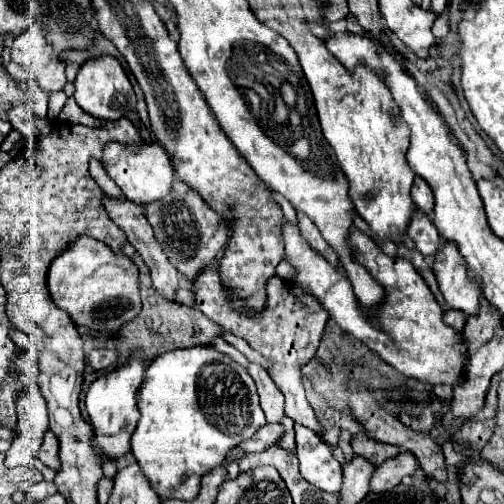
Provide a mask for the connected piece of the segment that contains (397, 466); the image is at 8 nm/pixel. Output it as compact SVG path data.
M390 458L384 464L376 466L372 480L370 480L370 490L372 492L388 492L392 490L404 476L412 474L418 468L416 458Z

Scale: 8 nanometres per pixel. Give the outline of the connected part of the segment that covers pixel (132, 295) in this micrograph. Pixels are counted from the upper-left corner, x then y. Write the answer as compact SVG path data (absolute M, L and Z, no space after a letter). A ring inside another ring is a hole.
M78 236L52 260L48 288L56 306L66 310L78 328L116 332L142 310L136 264L124 254L114 254L106 244L90 236Z

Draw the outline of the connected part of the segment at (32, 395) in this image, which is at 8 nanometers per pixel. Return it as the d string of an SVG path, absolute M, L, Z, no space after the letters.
M38 386L18 390L16 412L20 438L12 442L12 448L6 452L6 462L8 466L30 466L42 444L42 436L48 430L46 402Z

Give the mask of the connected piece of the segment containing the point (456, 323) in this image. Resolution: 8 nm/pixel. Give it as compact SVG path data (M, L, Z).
M448 310L446 314L444 314L444 322L446 324L450 324L450 326L454 326L458 332L464 328L464 322L466 322L466 314L462 312L462 310Z

